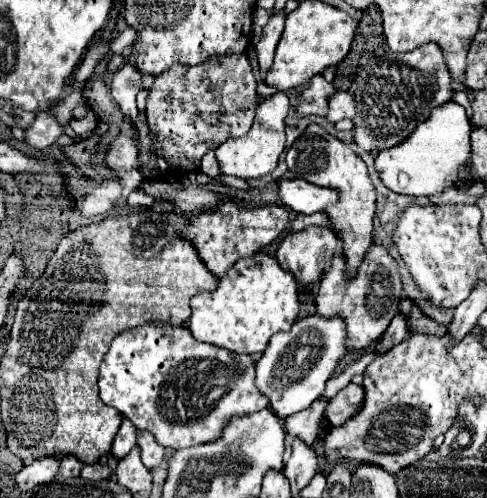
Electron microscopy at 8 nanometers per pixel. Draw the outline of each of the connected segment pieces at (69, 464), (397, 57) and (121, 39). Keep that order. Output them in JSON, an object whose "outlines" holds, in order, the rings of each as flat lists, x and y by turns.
{"outlines":[[[74,456,62,458,60,472,56,474,56,482,66,482,66,480,70,480,70,478,78,478,78,476,80,476,80,470,82,470,82,464,80,464]],[[424,44,408,54,378,50,358,68,352,94,356,100,354,142,366,152,380,152,404,142,430,112,452,100,450,72,444,64,440,46]],[[126,28,124,32,120,32,120,34,110,42,110,50,112,50,114,54,122,54,122,50,124,50,126,46,130,46,134,40,136,40,136,30,134,30,134,28]]]}

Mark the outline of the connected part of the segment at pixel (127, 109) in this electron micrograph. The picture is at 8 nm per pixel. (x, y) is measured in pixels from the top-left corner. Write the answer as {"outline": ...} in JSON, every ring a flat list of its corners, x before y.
{"outline":[[126,64,118,72,114,72,112,84,110,84,112,98,116,100,125,119,130,123,134,122,138,116,136,94,140,92,140,80,142,80,142,74,134,66]]}

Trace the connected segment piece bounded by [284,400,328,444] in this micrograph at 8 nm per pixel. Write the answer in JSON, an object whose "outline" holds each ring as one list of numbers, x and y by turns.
{"outline":[[316,400,304,412,288,416,284,420,286,434,290,434,294,438,300,438,306,444,312,444,316,440,316,436,318,436,318,428,320,428,320,420,324,416,326,404,328,404,328,400]]}

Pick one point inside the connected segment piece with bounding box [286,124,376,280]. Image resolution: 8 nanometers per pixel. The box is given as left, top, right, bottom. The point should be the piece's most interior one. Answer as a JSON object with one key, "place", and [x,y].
{"place":[316,156]}

